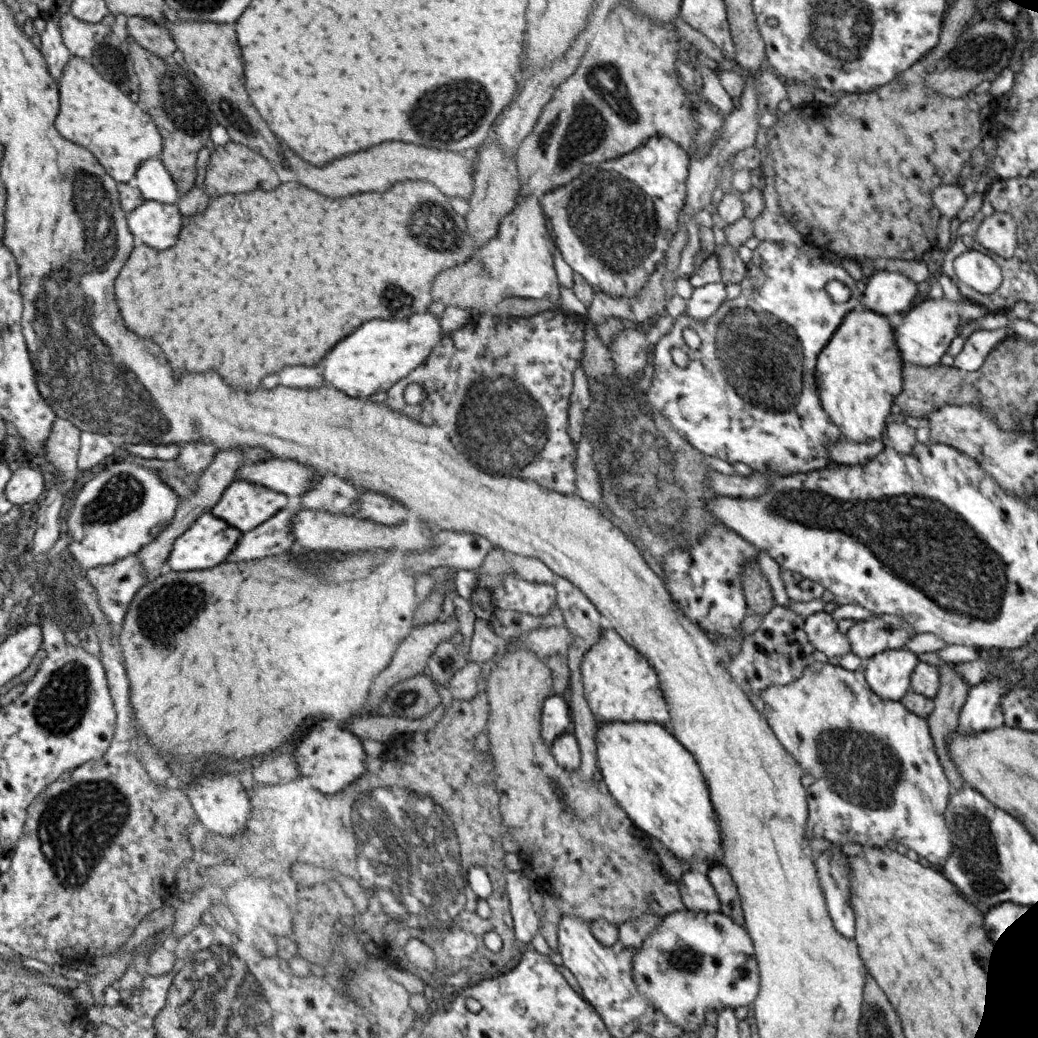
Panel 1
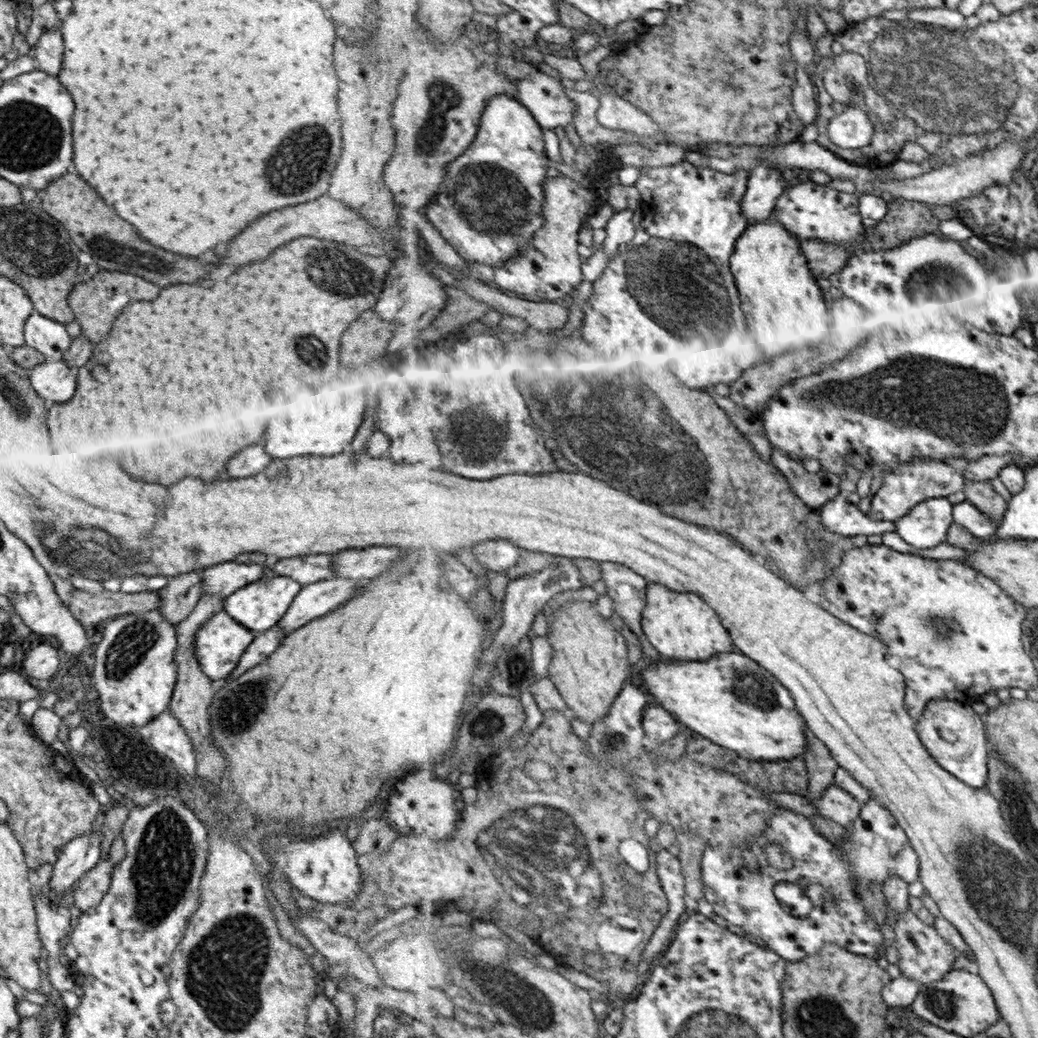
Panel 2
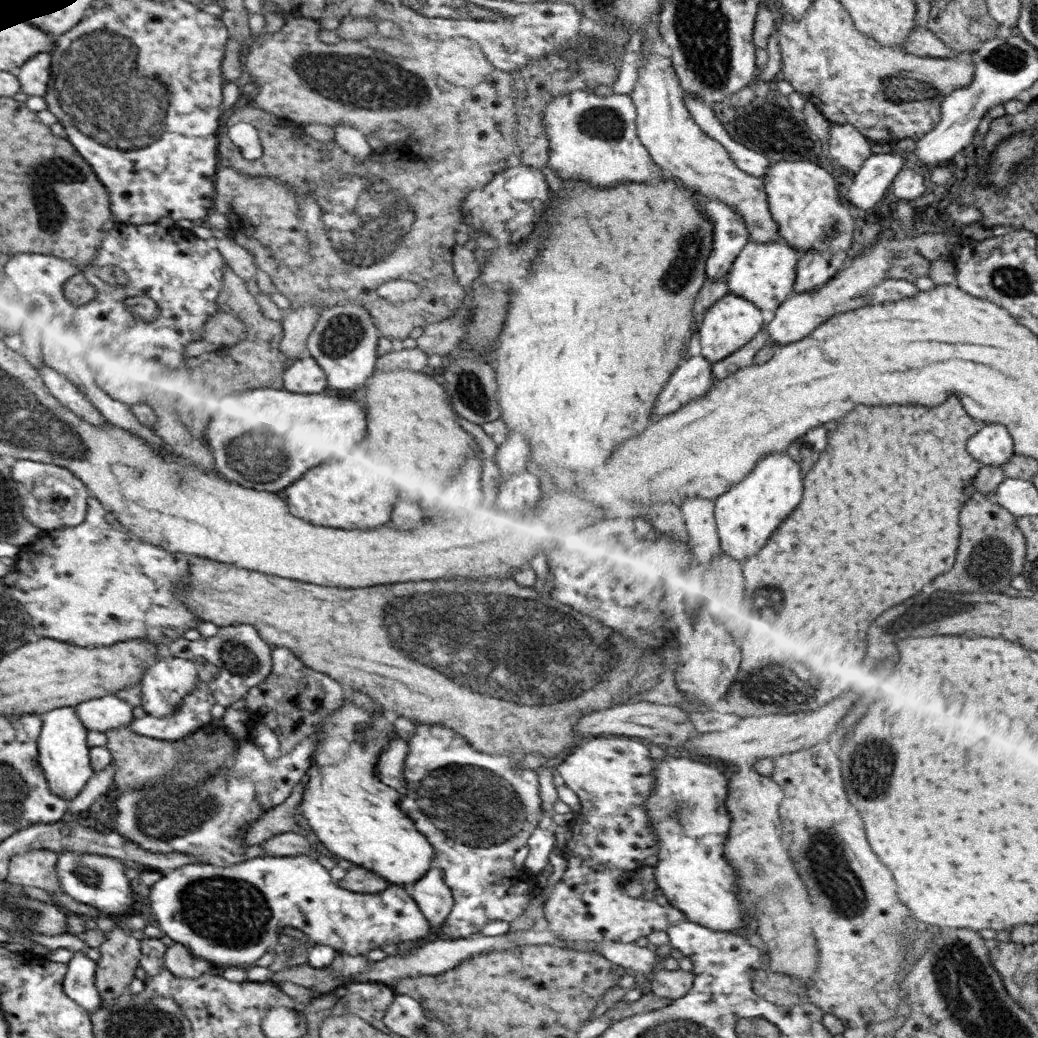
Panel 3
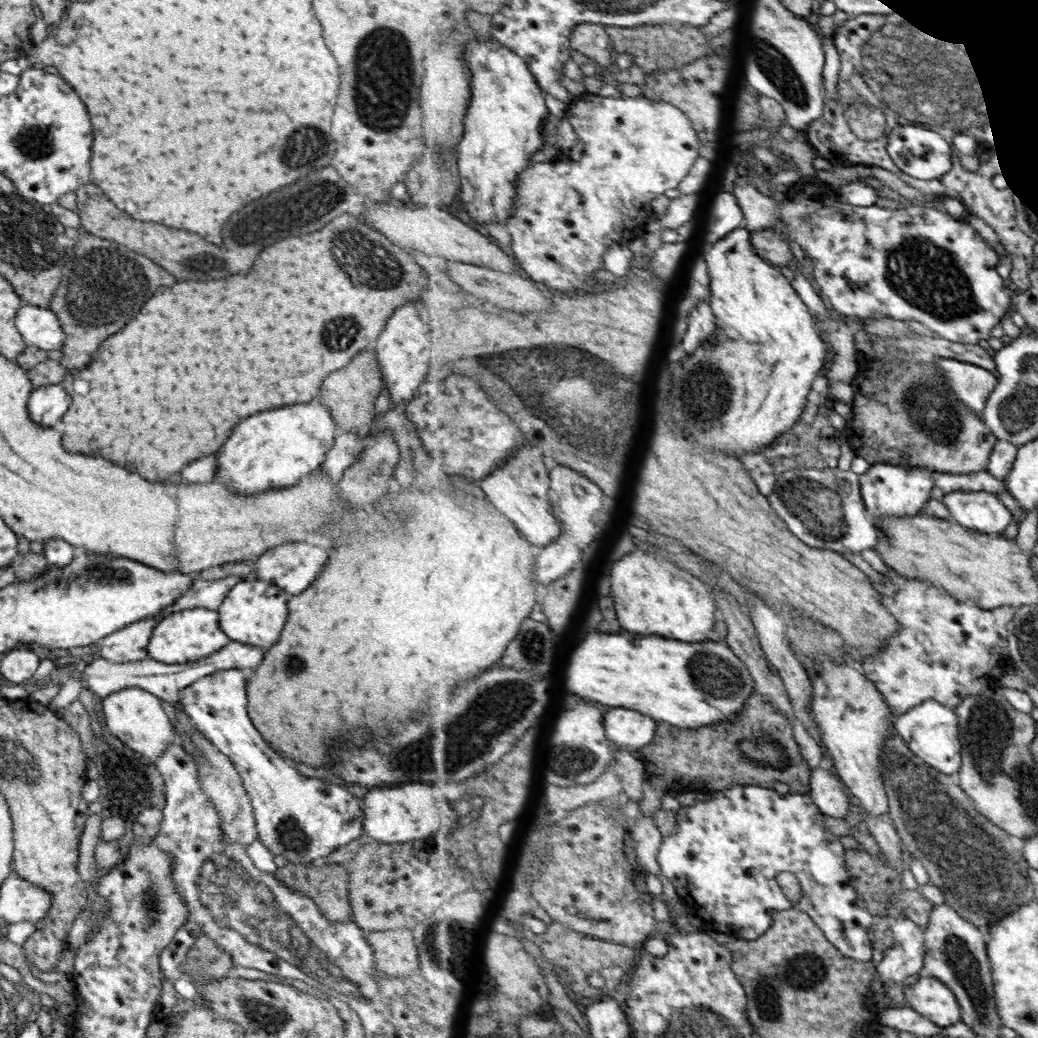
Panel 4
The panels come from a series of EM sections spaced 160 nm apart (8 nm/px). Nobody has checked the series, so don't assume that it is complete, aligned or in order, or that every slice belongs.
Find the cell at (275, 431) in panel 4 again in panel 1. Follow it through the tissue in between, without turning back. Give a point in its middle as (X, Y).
(380, 354)

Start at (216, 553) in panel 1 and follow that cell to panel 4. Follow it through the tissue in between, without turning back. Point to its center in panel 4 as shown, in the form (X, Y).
(192, 635)

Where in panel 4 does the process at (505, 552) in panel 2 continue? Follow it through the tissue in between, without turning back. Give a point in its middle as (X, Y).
(520, 489)

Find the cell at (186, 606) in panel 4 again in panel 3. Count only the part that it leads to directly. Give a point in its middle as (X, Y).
(743, 356)

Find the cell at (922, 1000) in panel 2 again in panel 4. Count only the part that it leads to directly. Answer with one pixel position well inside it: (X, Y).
(931, 997)

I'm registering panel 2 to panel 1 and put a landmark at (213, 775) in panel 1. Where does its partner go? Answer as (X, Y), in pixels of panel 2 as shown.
(333, 866)

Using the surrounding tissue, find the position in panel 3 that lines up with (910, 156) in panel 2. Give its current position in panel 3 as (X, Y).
(308, 1016)

